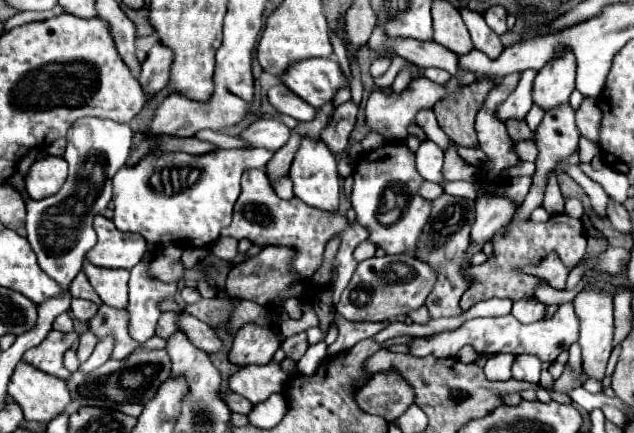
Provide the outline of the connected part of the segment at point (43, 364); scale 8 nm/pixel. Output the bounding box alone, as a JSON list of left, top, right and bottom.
[23,330,79,380]

